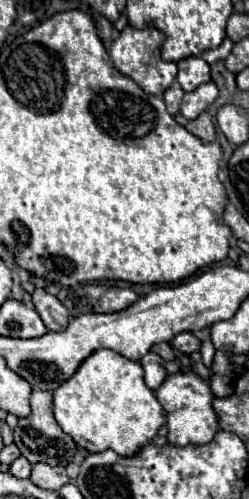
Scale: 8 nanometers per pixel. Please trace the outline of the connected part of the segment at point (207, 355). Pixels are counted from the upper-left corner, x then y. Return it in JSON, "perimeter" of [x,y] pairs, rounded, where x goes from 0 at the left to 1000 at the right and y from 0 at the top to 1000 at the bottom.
{"perimeter":[[[815,683],[807,687],[807,719],[815,719],[815,731],[823,735],[847,735],[855,731],[855,715],[863,715],[863,695],[847,683]]]}

